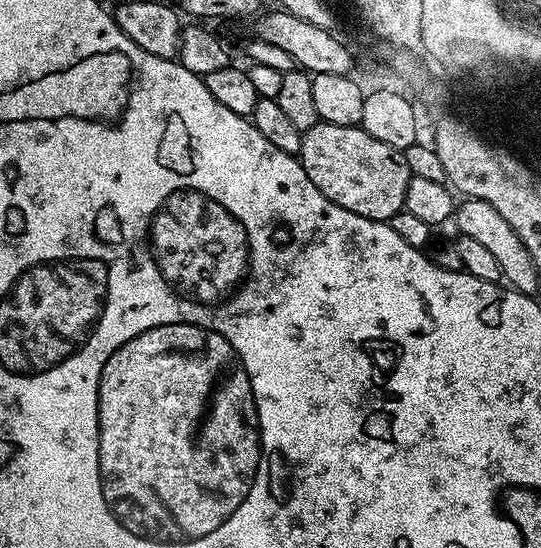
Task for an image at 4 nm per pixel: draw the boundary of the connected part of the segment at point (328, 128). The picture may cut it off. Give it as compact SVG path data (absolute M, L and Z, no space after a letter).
M321 121L313 125L313 129L303 132L303 144L297 158L309 181L313 181L313 185L317 185L317 189L321 189L321 193L325 193L329 201L341 205L341 209L349 209L349 213L389 221L397 212L403 210L405 189L409 187L412 176L403 152L393 145L385 145L385 141L377 141L377 137L369 137L369 133L365 133L362 126L346 127Z

